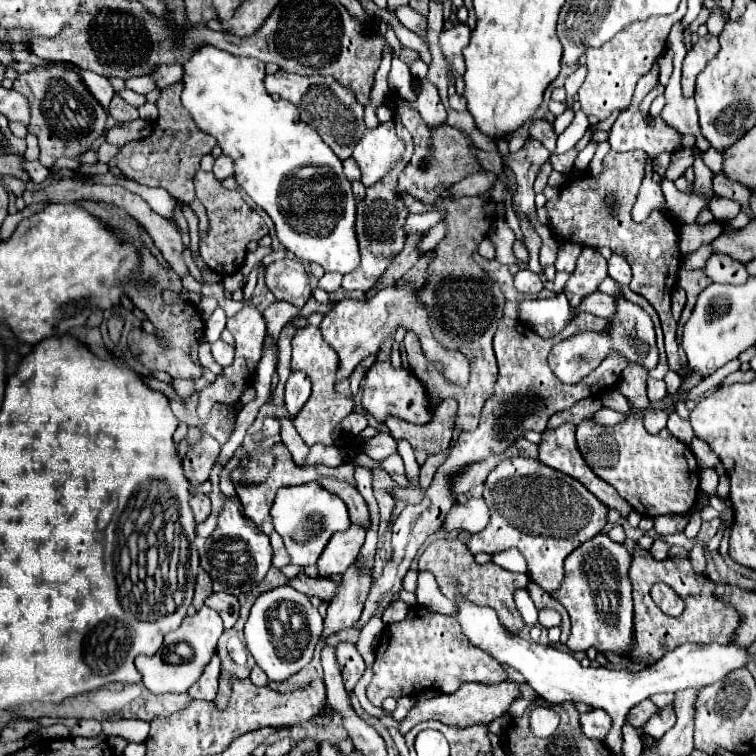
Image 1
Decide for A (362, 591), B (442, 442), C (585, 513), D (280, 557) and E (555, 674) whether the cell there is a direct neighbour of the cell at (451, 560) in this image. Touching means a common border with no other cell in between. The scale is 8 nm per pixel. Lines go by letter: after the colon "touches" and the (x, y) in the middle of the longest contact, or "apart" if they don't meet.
A: apart
B: apart
C: touches (469, 550)
D: apart
E: touches (488, 606)

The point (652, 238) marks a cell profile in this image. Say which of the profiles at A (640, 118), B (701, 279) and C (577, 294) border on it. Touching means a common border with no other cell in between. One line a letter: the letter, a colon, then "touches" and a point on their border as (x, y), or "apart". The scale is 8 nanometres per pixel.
A: touches (632, 150)
B: touches (675, 335)
C: touches (590, 246)

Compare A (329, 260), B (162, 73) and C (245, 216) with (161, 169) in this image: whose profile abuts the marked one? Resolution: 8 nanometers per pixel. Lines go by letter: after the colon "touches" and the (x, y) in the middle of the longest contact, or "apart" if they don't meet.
A: touches (192, 117)
B: touches (170, 84)
C: touches (193, 182)

